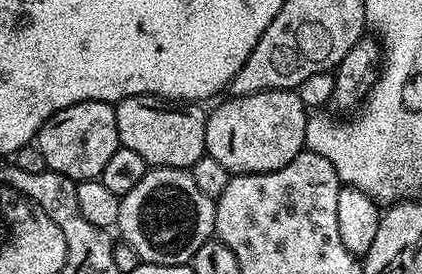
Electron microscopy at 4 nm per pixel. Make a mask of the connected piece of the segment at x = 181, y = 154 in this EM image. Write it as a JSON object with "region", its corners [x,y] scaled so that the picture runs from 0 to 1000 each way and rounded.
{"region":[[[327,343],[270,376],[277,423],[282,529],[325,555],[351,609],[450,620],[467,584],[486,573],[486,467],[491,416],[479,383],[460,372],[417,372],[412,358],[374,358],[360,343]]]}

